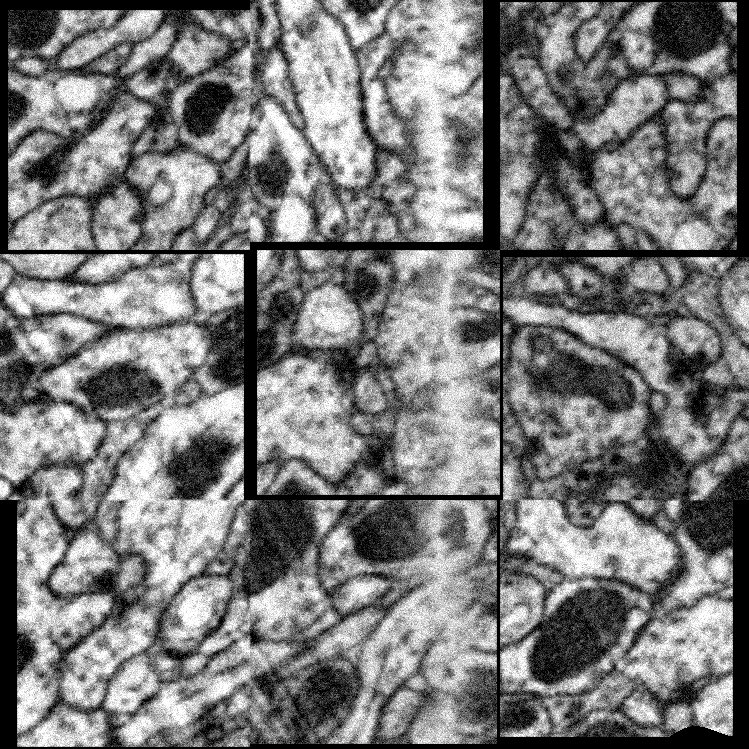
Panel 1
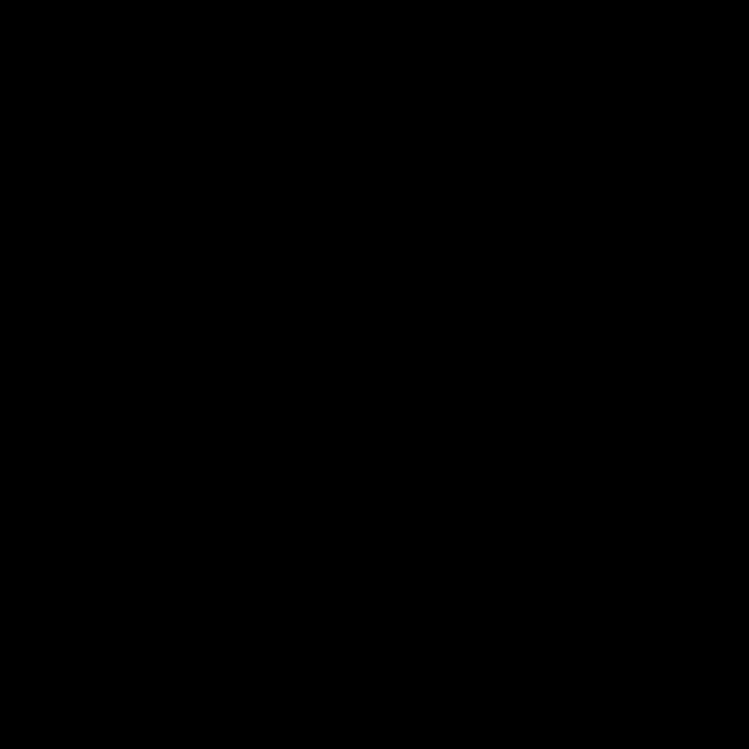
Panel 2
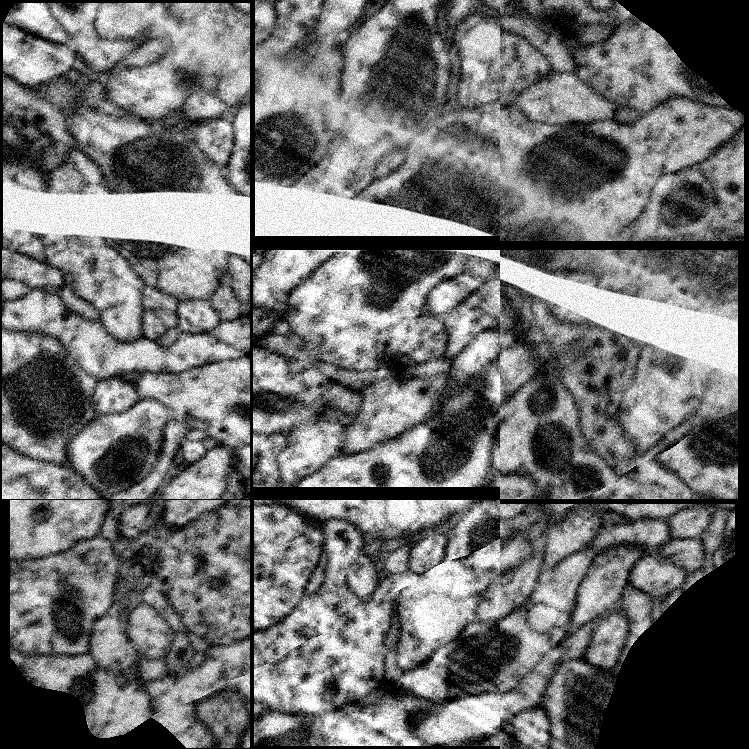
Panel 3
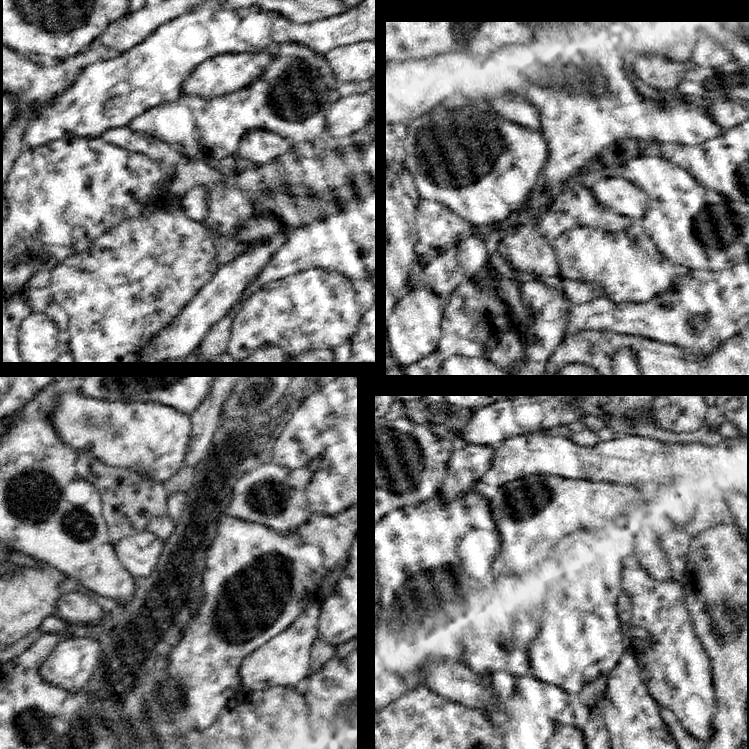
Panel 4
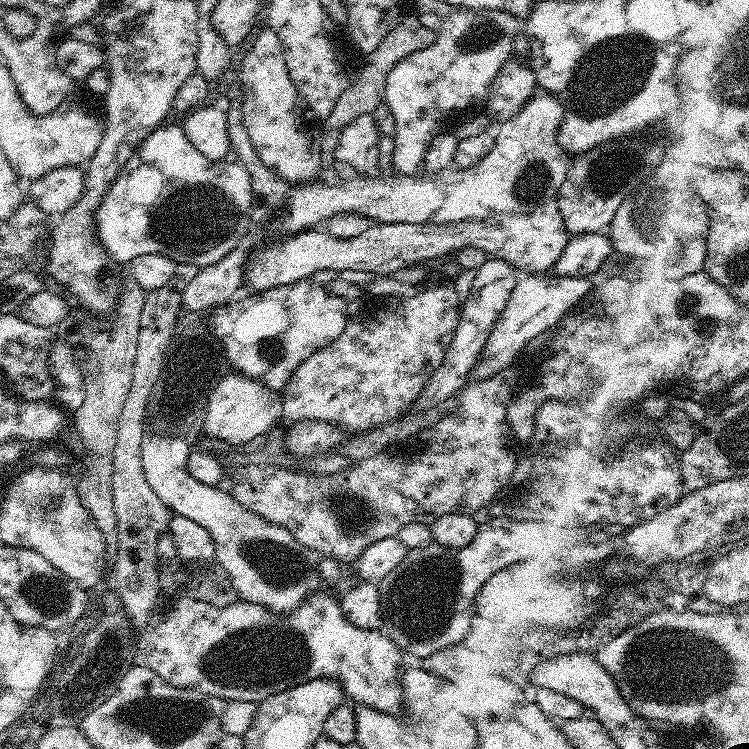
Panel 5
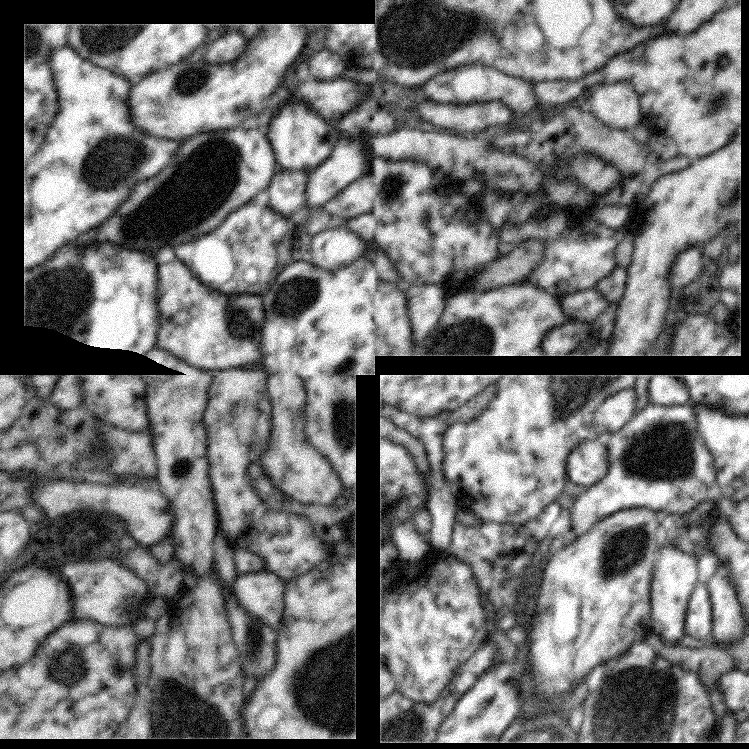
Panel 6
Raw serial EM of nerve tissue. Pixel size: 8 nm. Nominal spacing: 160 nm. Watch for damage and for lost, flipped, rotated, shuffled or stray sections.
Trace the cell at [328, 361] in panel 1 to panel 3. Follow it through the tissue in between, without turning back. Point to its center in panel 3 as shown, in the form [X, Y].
[361, 310]

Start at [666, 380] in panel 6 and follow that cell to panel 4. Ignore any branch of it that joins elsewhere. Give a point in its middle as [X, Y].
[361, 60]

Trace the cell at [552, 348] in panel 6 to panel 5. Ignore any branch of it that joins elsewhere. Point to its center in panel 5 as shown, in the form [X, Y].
[439, 154]

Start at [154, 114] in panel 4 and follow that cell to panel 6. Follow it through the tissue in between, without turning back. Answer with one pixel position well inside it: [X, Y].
[656, 462]

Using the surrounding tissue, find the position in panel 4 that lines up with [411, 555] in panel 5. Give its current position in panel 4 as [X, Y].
[305, 118]

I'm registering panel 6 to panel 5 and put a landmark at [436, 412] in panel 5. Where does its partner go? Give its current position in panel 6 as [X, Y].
[472, 415]

